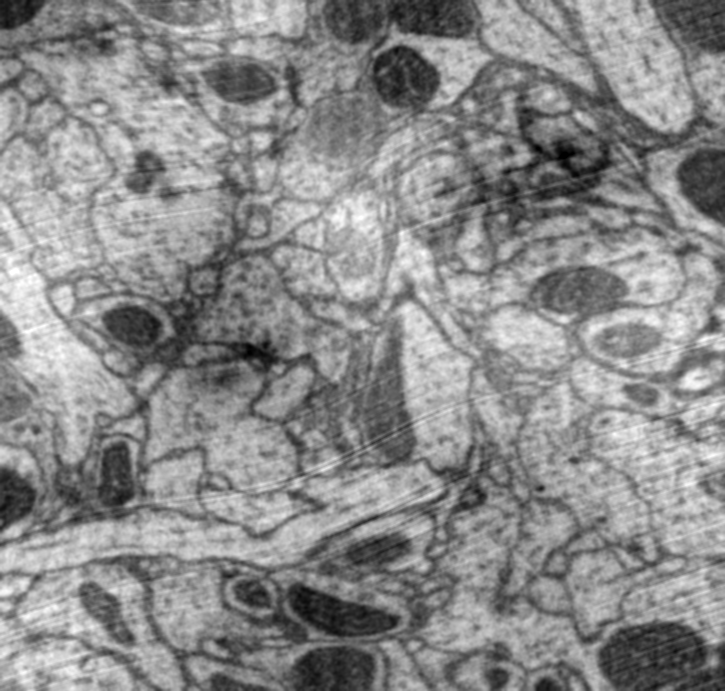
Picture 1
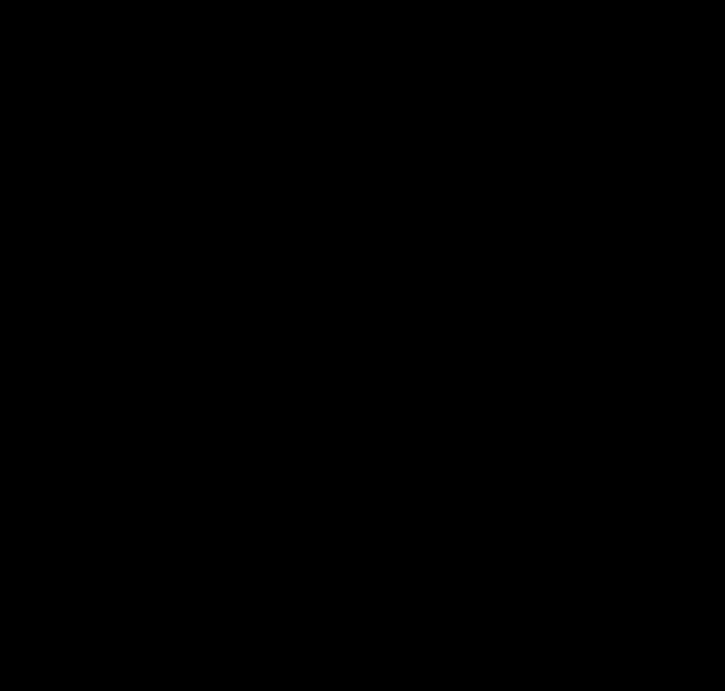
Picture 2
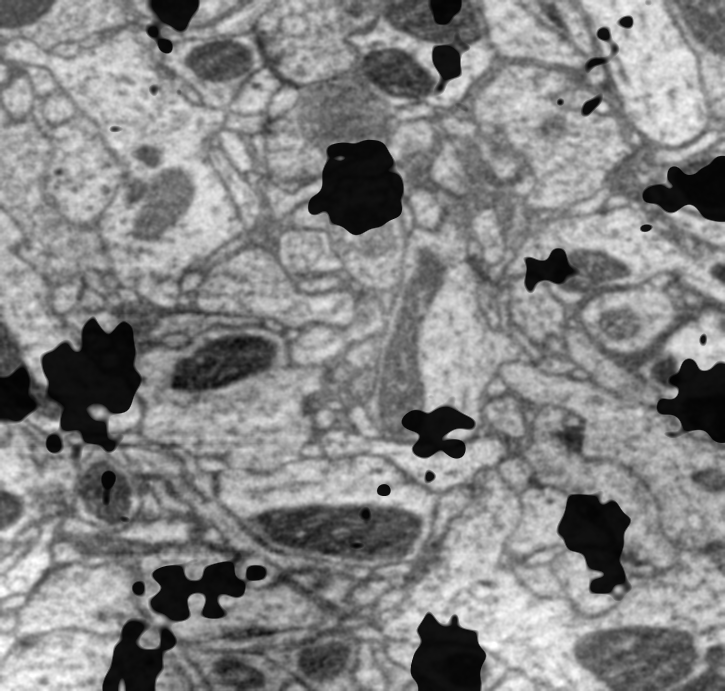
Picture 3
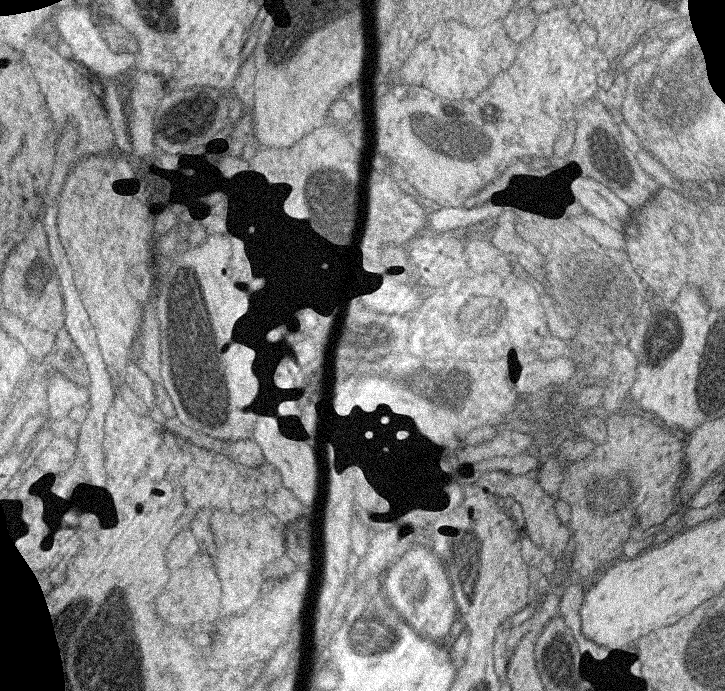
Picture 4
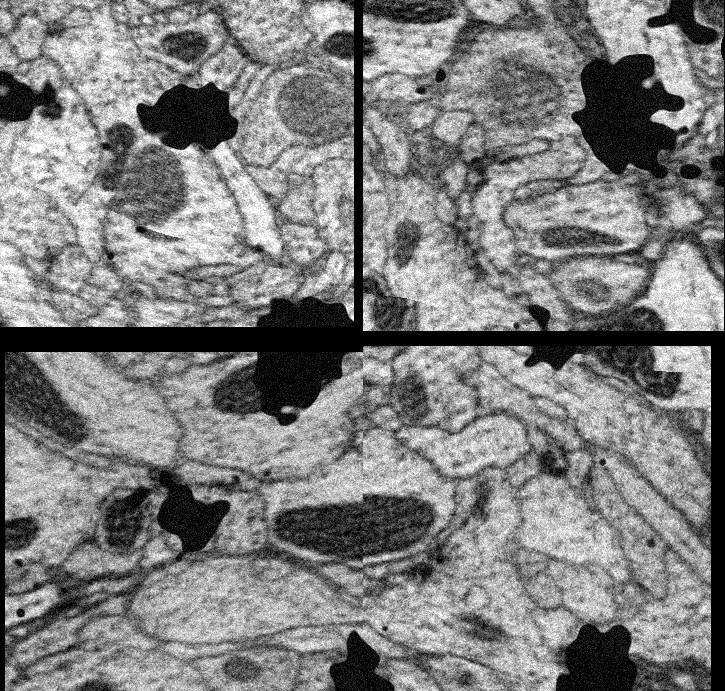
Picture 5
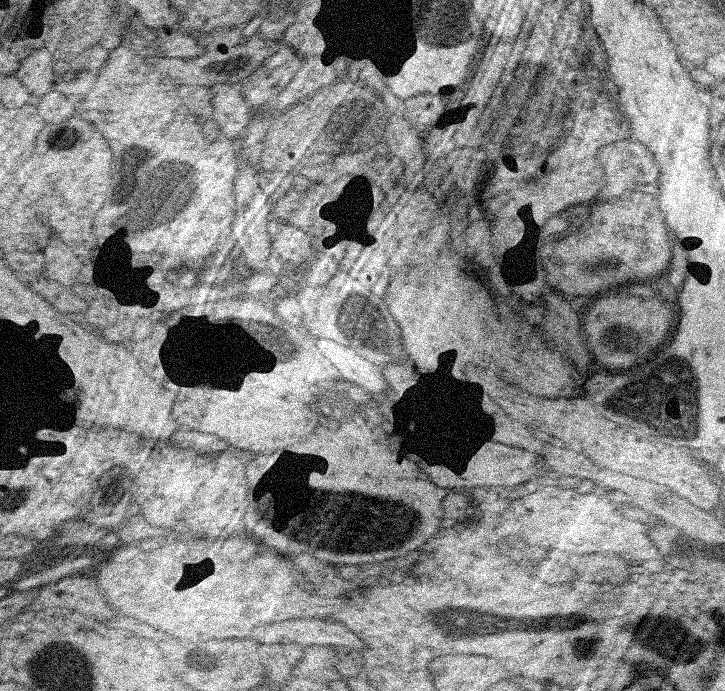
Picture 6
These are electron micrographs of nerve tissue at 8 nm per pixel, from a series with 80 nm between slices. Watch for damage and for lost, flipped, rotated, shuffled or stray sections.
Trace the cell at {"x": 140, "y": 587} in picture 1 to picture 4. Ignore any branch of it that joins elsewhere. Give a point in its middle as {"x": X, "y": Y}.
{"x": 69, "y": 90}

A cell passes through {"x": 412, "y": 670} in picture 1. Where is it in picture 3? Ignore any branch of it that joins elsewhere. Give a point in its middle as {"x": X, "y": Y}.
{"x": 368, "y": 676}

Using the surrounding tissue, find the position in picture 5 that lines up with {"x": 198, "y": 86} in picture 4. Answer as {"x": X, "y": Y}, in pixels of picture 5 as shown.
{"x": 92, "y": 508}

